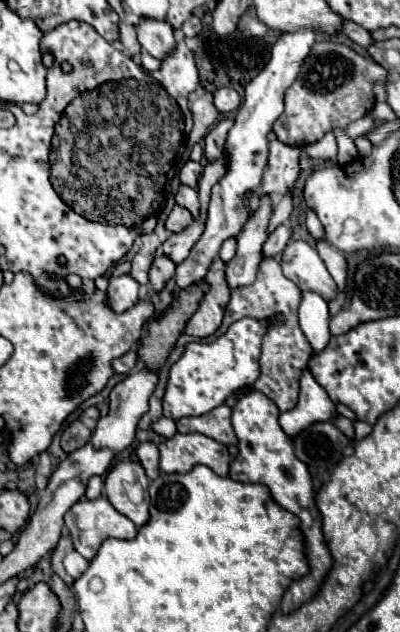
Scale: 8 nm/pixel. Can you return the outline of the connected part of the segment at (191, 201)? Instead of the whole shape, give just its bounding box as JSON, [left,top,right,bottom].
[175,186,199,218]

